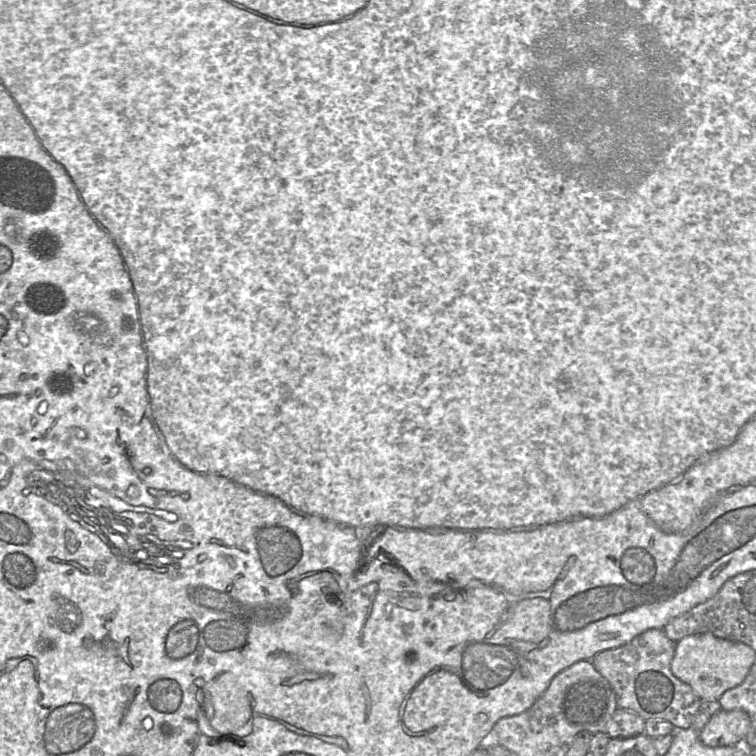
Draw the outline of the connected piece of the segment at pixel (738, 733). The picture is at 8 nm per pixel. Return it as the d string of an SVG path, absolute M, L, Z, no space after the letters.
M744 711L719 712L699 731L699 739L708 747L725 747L743 744L748 733L751 717Z

